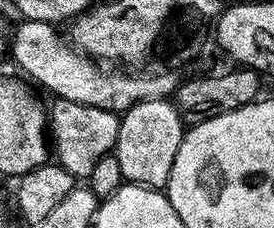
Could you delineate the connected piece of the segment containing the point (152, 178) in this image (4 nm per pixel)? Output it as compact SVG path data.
M170 99L142 100L119 118L119 133L113 155L121 168L124 181L146 188L166 189L173 170L173 158L181 150L185 120Z

